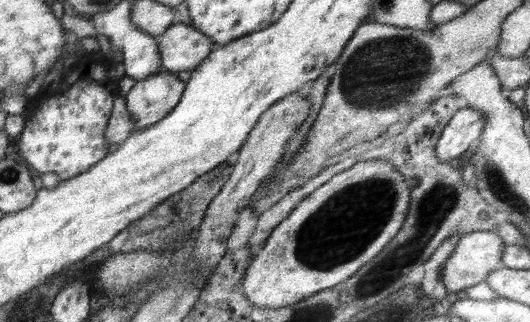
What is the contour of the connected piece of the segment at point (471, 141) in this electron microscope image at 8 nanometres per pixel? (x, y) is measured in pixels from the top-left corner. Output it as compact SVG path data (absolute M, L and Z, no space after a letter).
M475 107L462 108L453 116L437 144L440 161L456 162L468 148L472 148L483 133L485 119Z

